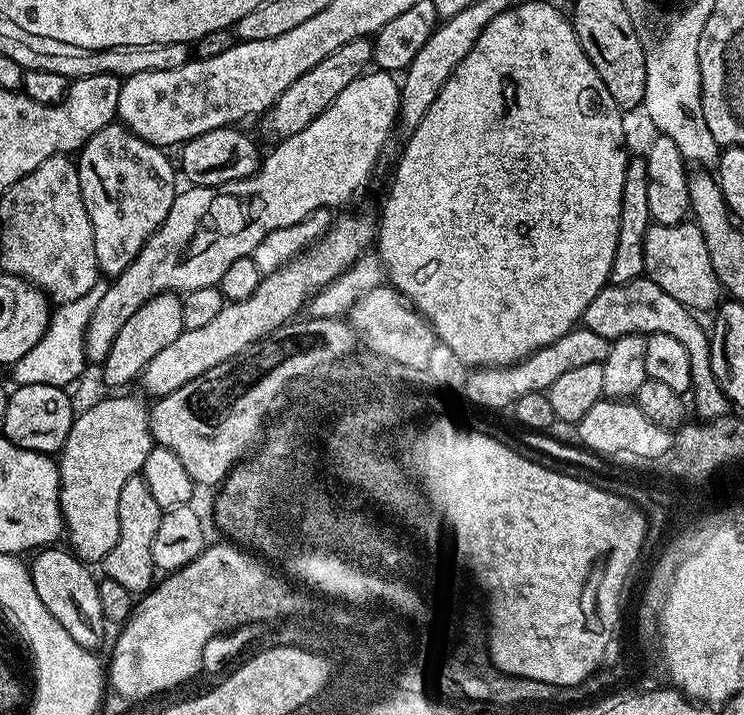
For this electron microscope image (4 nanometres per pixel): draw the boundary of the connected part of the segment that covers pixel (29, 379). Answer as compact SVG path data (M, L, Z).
M103 287L91 288L87 294L82 294L82 298L74 298L74 302L61 304L51 313L48 328L40 341L30 350L26 350L26 354L22 354L22 358L18 358L16 364L11 365L10 372L17 385L43 385L67 389L68 384L74 383L83 374L84 368L86 369L84 359L86 326L103 293Z

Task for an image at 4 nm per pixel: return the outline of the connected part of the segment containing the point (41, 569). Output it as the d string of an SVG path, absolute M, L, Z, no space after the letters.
M49 546L35 553L36 561L31 561L30 571L34 590L38 590L38 596L58 618L60 625L84 648L99 649L99 644L104 640L104 628L106 621L102 614L102 598L98 594L97 577L92 577L92 572L87 563L71 551L63 552L60 546Z

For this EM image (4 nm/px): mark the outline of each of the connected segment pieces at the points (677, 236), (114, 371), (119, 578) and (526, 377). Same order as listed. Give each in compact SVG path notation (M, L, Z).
M690 220L674 226L653 224L648 228L644 243L645 277L658 283L666 294L695 312L713 311L723 299L724 291L720 280L714 274L706 242L697 225Z
M163 292L149 298L146 306L142 306L138 314L134 314L134 318L130 318L130 322L118 330L118 338L114 338L114 346L110 346L110 354L102 365L105 382L112 390L120 390L123 384L130 383L135 376L136 379L143 377L144 367L156 354L166 350L166 346L170 346L170 342L174 342L174 338L178 338L184 329L182 299L177 293Z
M143 475L132 476L130 482L122 486L118 498L118 542L114 542L114 550L110 550L102 562L103 575L107 579L126 586L126 590L134 594L143 594L153 587L158 576L154 562L154 534L158 534L161 515L158 501L154 494L150 494L150 486L146 486Z
M580 326L517 364L471 371L466 377L464 394L480 406L507 409L522 394L547 391L559 375L566 374L575 367L603 363L609 354L609 346L610 342L601 335Z

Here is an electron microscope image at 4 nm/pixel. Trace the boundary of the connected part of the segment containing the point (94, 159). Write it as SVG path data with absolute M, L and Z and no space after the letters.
M119 122L107 124L102 130L98 130L98 134L94 134L80 149L76 173L80 179L86 214L90 214L90 226L94 230L94 254L105 277L121 276L138 258L142 246L146 246L146 242L160 229L162 222L166 222L166 214L170 214L170 206L174 206L178 191L178 168L173 161L172 164L168 161L168 156L165 149L155 148Z

